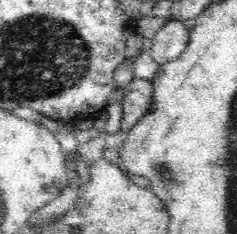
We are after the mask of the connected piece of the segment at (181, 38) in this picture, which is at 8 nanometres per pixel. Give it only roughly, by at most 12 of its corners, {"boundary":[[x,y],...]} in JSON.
{"boundary":[[169,18],[152,40],[161,64],[179,58],[190,45],[184,20]]}

